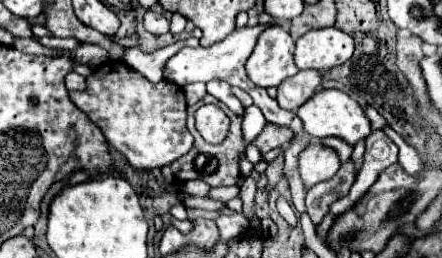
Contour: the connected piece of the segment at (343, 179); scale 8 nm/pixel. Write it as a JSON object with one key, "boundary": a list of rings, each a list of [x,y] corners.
{"boundary":[[[349,160],[339,168],[339,172],[331,180],[319,182],[307,192],[307,214],[315,224],[315,228],[329,214],[329,206],[335,200],[349,194],[349,188],[353,186],[353,182],[355,182],[355,166]]]}

